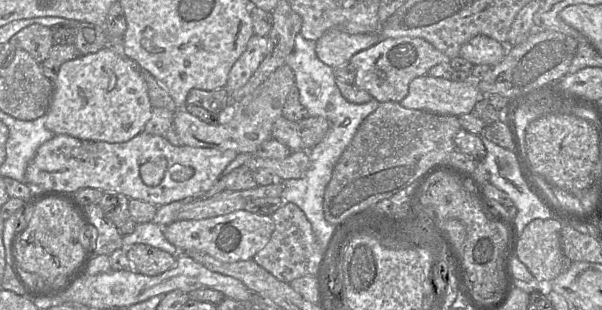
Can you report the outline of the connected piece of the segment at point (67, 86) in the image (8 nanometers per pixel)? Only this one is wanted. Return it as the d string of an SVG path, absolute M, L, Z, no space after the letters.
M109 47L63 63L53 85L45 127L55 135L123 143L143 132L152 116L142 69L135 61L119 56Z

